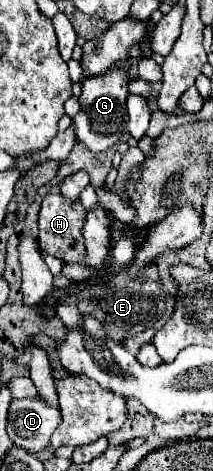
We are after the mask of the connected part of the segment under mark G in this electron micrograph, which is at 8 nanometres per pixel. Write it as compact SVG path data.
M115 66L105 74L83 80L83 92L79 96L81 112L73 118L73 128L77 138L91 152L103 152L111 148L121 140L123 134L127 134L127 108L125 108L127 80L129 80L129 72L121 66Z

